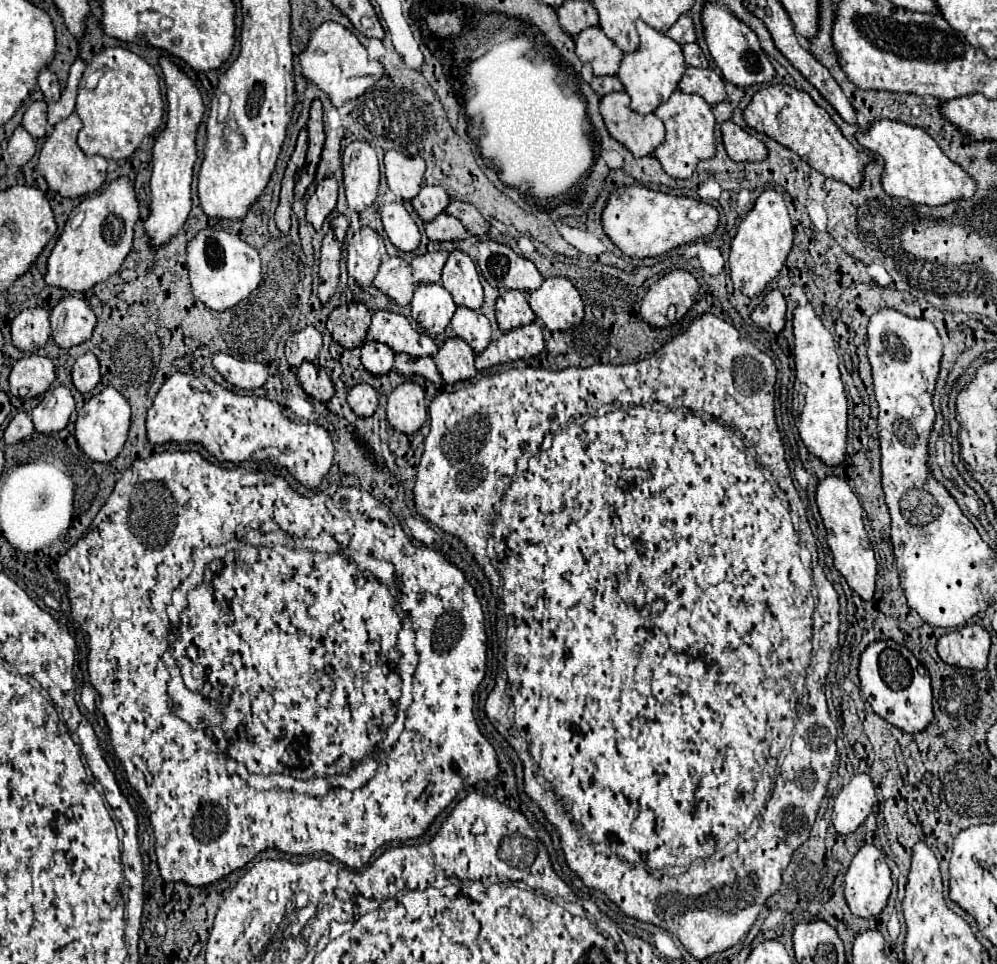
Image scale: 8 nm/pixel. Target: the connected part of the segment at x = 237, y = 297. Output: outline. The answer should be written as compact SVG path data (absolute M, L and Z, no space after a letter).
M204 228L188 242L188 276L194 296L212 310L224 312L244 300L262 280L258 250L246 244L238 234L222 228Z

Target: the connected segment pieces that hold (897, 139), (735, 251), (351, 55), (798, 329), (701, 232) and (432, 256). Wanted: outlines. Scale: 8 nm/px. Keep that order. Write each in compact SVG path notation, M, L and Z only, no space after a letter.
M874 120L868 130L856 134L856 140L864 148L882 156L882 188L888 196L908 198L914 204L940 206L952 200L972 198L976 192L972 178L960 166L956 166L924 130L916 126L896 120Z
M772 188L764 190L754 202L752 210L740 222L738 232L732 240L728 264L730 264L730 278L734 288L750 298L760 294L766 288L766 284L772 278L776 278L776 274L784 266L784 260L792 248L792 238L794 238L794 228L790 224L790 216L782 194Z
M324 22L318 28L314 28L310 34L310 40L308 40L306 48L300 52L298 60L300 60L304 78L308 78L322 92L326 92L330 102L336 108L342 106L344 102L348 102L350 98L362 96L364 90L376 82L374 78L384 74L384 68L380 66L380 62L368 58L368 52L358 42L358 38L336 22Z
M798 306L798 308L794 310L792 324L794 324L796 384L798 384L798 386L806 386L804 408L802 408L800 414L796 412L796 426L798 426L800 438L802 438L802 442L806 444L806 448L808 448L814 456L818 456L824 464L836 466L836 464L842 464L842 460L844 460L844 454L846 454L846 434L848 434L848 428L846 428L846 412L848 412L848 406L846 406L846 394L844 394L844 386L842 386L840 370L838 370L836 344L834 344L832 334L824 328L822 320L816 316L816 312L814 312L812 306Z
M624 186L618 188L614 192L610 192L606 206L602 210L602 228L608 234L608 238L630 258L648 258L648 256L660 256L676 246L694 242L698 238L704 238L708 234L714 232L714 228L718 226L718 210L706 202L696 202L692 198L684 198L684 196L670 196L664 192L656 192L650 190L646 186Z
M436 250L436 252L426 252L416 256L410 264L414 274L414 284L440 282L440 274L442 274L446 258L448 258L446 250Z

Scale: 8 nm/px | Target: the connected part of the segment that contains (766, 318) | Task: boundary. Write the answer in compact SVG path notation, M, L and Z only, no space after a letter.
M780 290L768 292L762 304L756 306L750 316L760 328L768 332L780 332L786 324L786 302L784 302L782 292Z

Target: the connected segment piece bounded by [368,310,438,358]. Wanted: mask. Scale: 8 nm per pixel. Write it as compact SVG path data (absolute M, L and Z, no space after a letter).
M376 310L372 316L372 324L368 328L368 338L388 344L394 352L406 352L412 356L434 356L438 352L436 342L416 332L408 318L400 312Z

